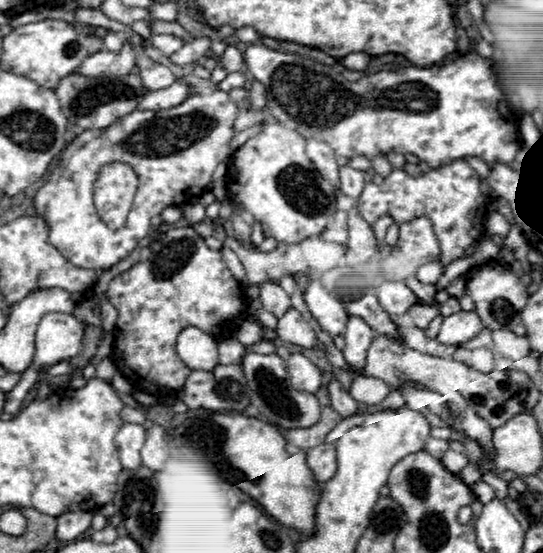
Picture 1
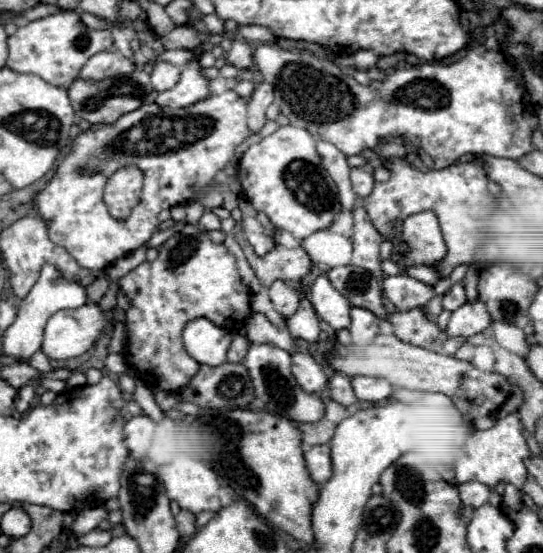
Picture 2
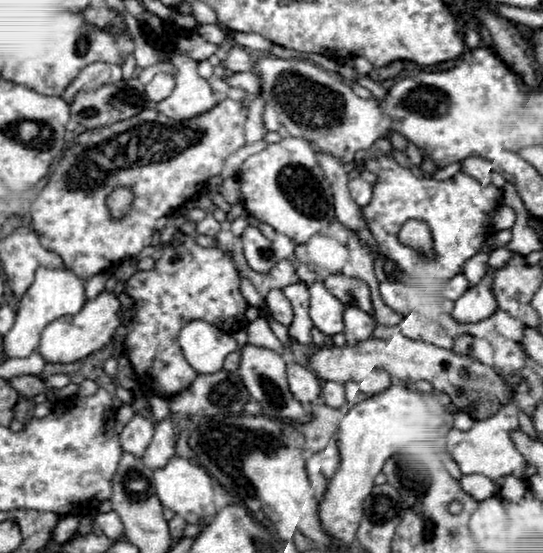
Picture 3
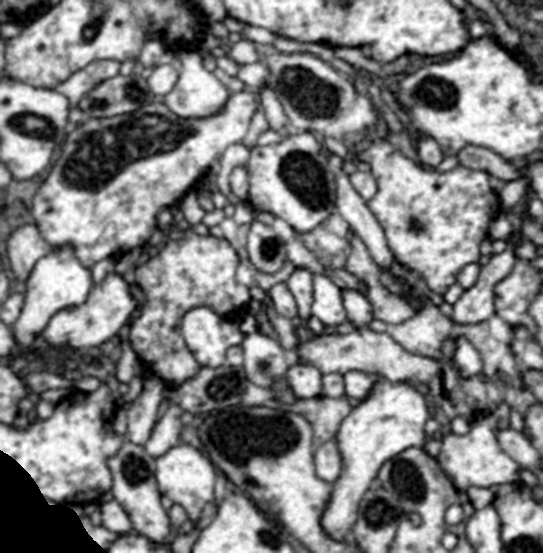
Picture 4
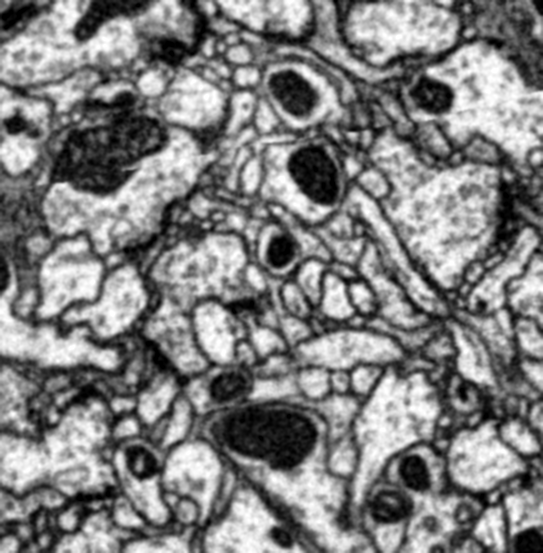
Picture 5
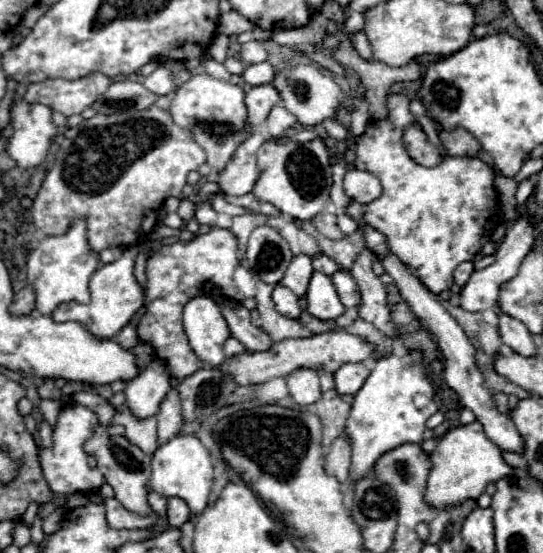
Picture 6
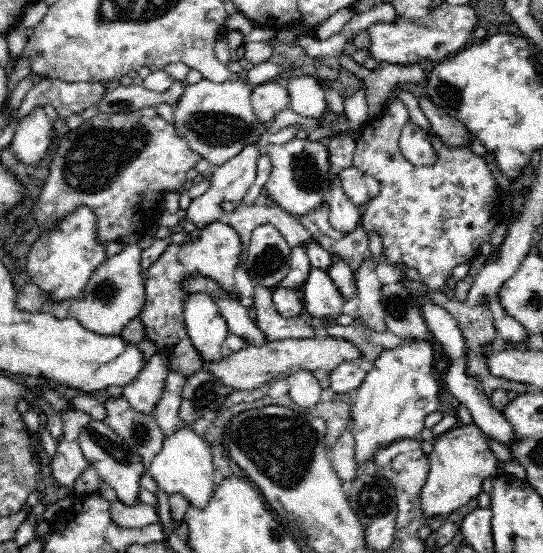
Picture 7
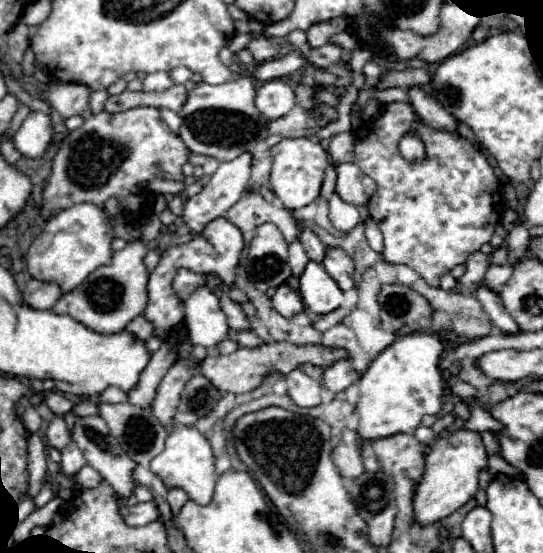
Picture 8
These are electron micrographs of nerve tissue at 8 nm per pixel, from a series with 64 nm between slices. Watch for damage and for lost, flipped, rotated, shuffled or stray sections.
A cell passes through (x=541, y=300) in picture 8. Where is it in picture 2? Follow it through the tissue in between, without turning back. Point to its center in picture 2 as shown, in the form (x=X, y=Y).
(x=508, y=293)

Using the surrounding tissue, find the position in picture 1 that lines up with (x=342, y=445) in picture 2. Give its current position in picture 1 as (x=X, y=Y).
(x=349, y=443)

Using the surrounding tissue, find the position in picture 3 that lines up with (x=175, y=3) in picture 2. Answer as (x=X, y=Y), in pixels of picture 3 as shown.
(x=172, y=11)

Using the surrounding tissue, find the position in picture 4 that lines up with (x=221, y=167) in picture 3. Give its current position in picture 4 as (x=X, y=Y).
(x=224, y=159)

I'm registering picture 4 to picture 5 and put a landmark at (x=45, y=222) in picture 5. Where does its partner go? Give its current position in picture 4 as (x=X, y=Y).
(x=35, y=224)

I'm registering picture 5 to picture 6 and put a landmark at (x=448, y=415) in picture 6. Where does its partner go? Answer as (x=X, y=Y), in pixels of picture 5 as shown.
(x=458, y=413)

